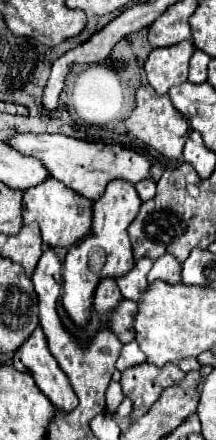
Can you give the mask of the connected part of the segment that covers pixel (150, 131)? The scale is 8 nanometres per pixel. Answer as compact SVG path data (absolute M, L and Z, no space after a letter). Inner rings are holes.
M142 86L136 90L136 108L130 114L130 118L124 122L124 126L126 126L128 136L138 138L140 142L152 146L156 152L160 152L166 158L180 158L186 136L190 134L188 120L172 106L172 102L166 94L156 96L152 86Z

